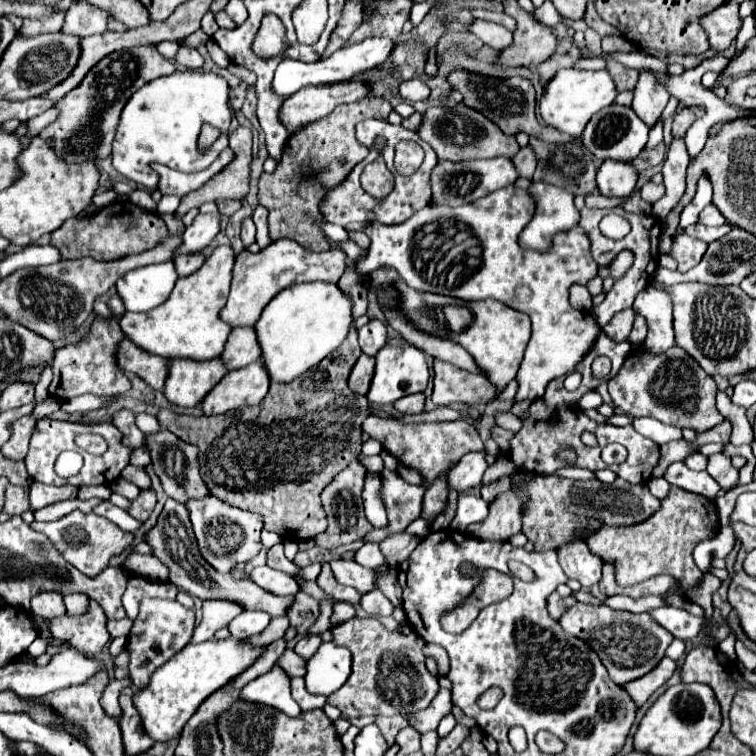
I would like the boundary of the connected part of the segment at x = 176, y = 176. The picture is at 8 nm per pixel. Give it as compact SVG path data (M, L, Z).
M227 147L215 161L213 165L209 165L207 169L199 171L199 173L181 173L181 171L173 171L173 169L167 169L165 165L159 165L155 163L153 169L157 169L157 173L161 175L161 181L159 181L159 191L163 195L169 195L169 193L175 193L179 197L187 195L189 191L195 191L199 189L201 185L205 185L213 175L217 175L225 165L229 165L233 161L233 151Z

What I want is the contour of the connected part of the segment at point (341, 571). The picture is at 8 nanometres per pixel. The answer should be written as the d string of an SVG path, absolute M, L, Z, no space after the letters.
M355 559L331 561L331 569L335 573L335 579L341 585L355 587L359 593L367 593L367 591L375 589L375 585L373 585L373 581L375 581L373 571L367 569L367 567L361 567Z

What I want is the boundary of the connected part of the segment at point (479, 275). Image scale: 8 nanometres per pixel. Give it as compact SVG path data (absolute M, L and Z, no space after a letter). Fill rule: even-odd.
M515 185L503 187L463 207L427 205L419 209L419 213L415 213L413 217L409 217L407 221L399 225L383 225L383 223L363 225L363 231L371 239L371 247L367 249L365 261L357 265L357 269L365 275L383 265L393 267L399 273L399 277L407 281L411 289L419 289L425 293L449 295L449 297L457 297L465 301L479 301L479 299L493 297L517 311L527 313L531 317L533 331L531 331L531 341L525 349L523 363L517 373L519 391L517 391L515 401L543 397L547 383L561 375L571 373L601 333L601 327L589 313L577 311L569 303L571 285L585 285L589 279L597 277L597 271L599 271L599 265L591 257L591 247L589 247L591 243L589 243L587 231L575 225L575 229L557 233L553 237L551 249L543 253L533 251L533 249L523 249L519 247L517 239L519 239L521 229L527 227L533 215L535 215L535 199L531 197L527 189L519 189Z

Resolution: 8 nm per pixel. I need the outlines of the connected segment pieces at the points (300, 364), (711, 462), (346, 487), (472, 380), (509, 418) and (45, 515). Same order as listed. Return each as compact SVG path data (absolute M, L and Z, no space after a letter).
M309 281L283 289L255 323L265 367L273 381L289 383L335 351L353 323L353 299L337 283Z
M718 453L709 455L706 471L722 489L728 491L738 485L739 470L732 466L731 463L726 463L724 455L718 455Z
M359 461L349 463L333 481L331 485L327 485L321 493L321 501L323 501L323 509L327 513L327 521L329 527L325 533L315 537L315 543L319 547L325 549L333 549L339 545L347 545L353 541L359 541L365 537L365 533L369 533L373 527L367 521L365 513L363 513L363 501L361 501L361 491L363 491L363 481L365 481L365 467Z
M435 361L433 395L431 395L435 405L449 405L449 403L479 405L479 403L489 403L493 395L495 395L495 385L485 377L467 373L443 361Z
M497 413L497 425L501 425L503 429L507 429L511 433L517 433L523 423L521 423L521 419L517 419L511 413Z
M78 498L60 501L36 511L35 520L40 522L56 521L76 509L79 509L83 513L90 513L93 511L93 507L100 502L101 500L98 498L92 498L87 501L82 501Z

